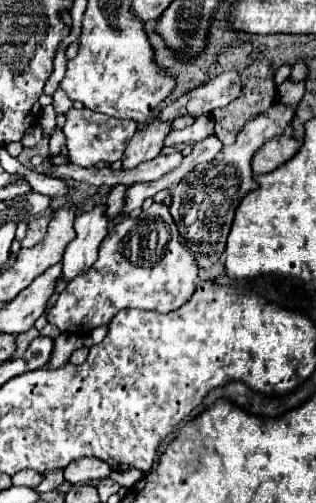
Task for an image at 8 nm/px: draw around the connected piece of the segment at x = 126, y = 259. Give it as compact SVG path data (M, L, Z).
M152 204L148 210L142 210L140 216L130 218L126 216L120 224L112 226L106 234L106 238L100 244L100 254L94 266L86 274L80 274L68 286L58 294L56 302L46 310L46 318L50 324L58 326L62 332L88 336L96 326L108 324L112 320L112 314L116 310L124 308L138 308L138 310L154 310L160 314L168 314L176 308L180 308L196 290L196 278L198 278L198 264L196 258L184 246L180 244L178 228L168 212L166 204Z

